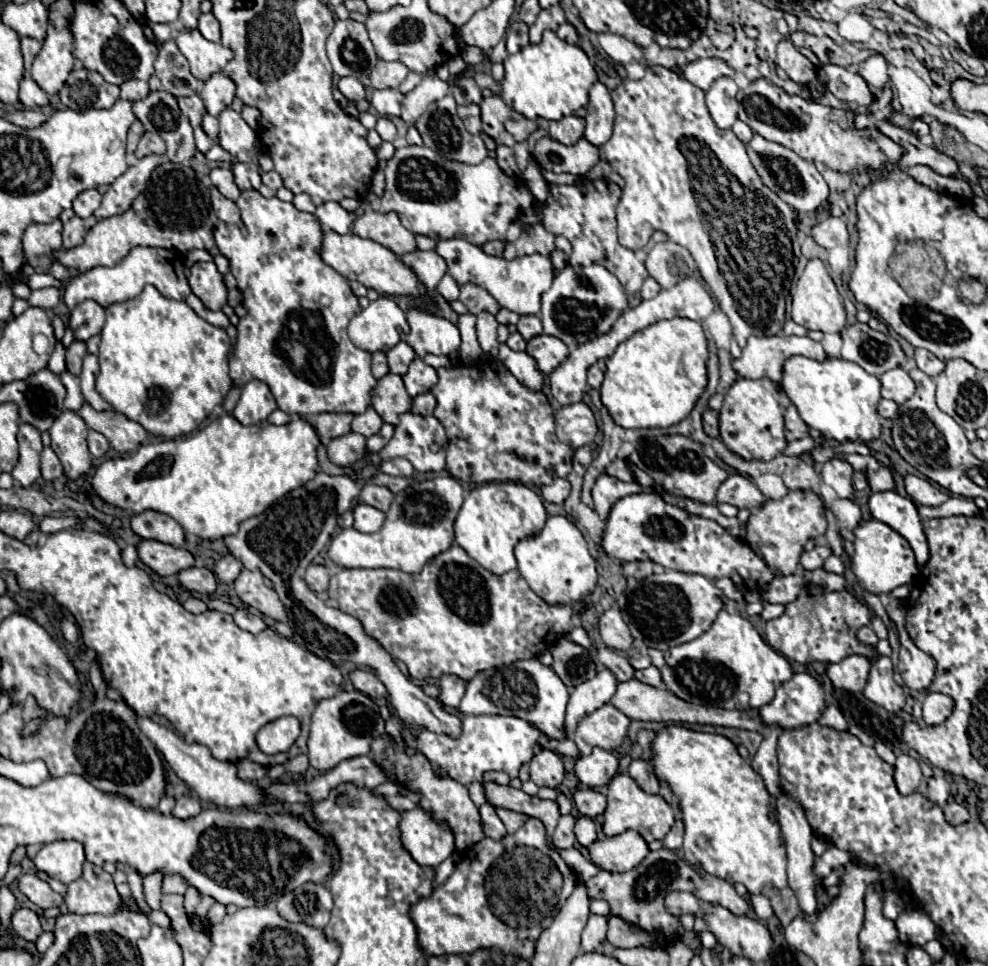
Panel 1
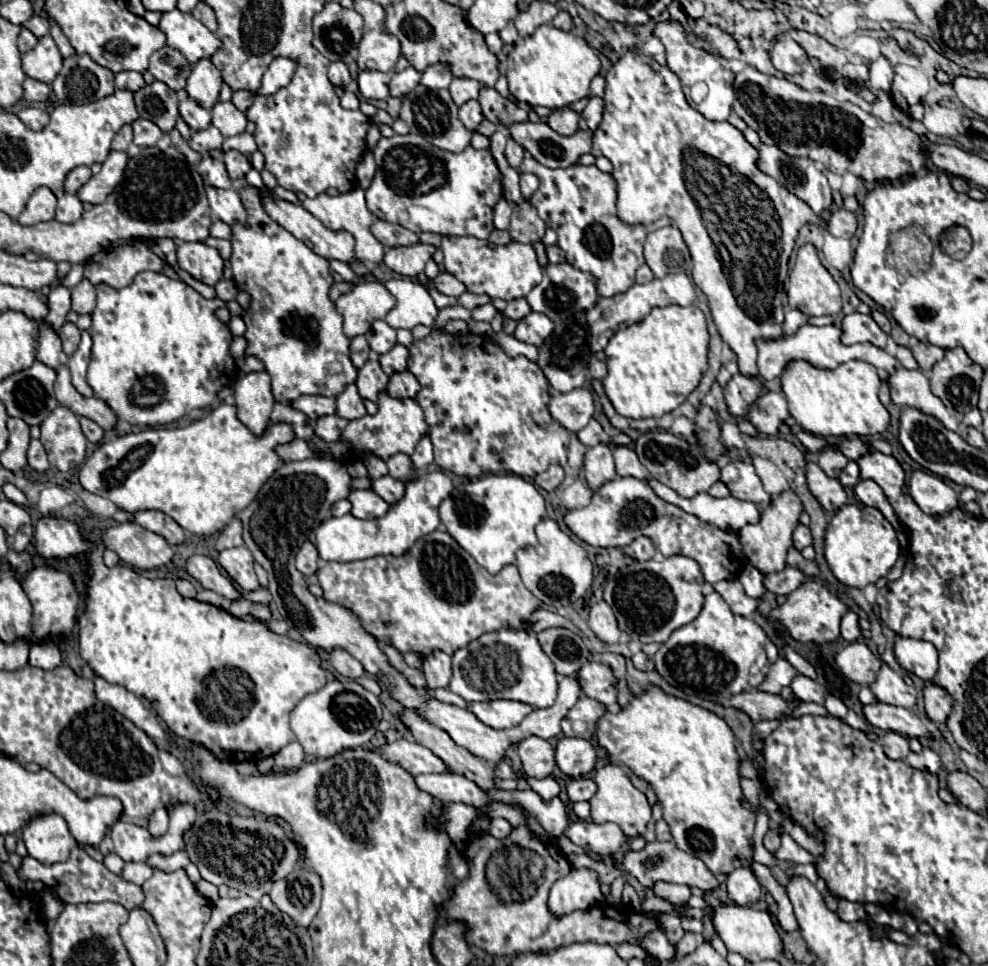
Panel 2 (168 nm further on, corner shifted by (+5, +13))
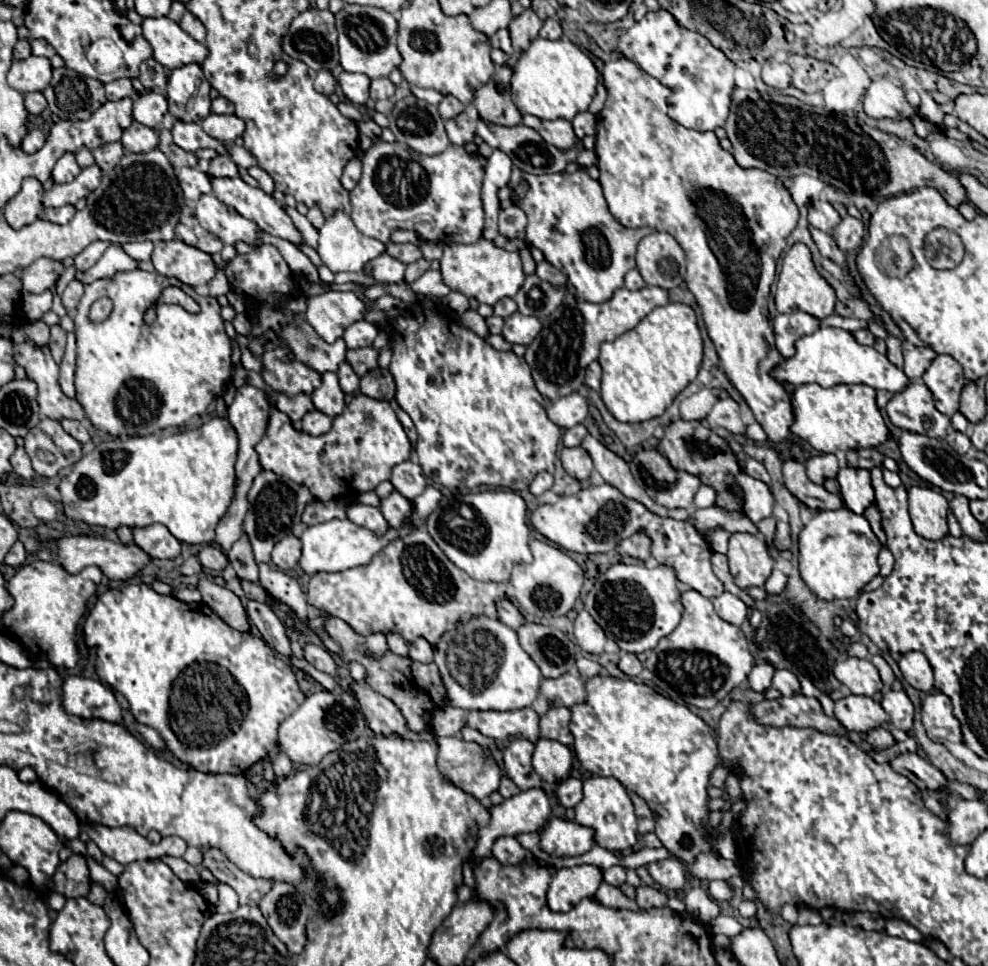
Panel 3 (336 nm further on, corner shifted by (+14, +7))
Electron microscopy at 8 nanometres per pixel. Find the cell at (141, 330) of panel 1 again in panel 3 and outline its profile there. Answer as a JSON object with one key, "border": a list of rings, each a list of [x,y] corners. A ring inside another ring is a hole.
{"border":[[[136,269],[136,271],[128,271],[128,273],[118,273],[114,279],[98,279],[98,281],[94,281],[94,283],[86,285],[86,291],[84,291],[84,297],[82,297],[80,305],[78,305],[78,315],[76,315],[74,323],[76,323],[76,331],[74,331],[74,333],[76,333],[76,343],[78,343],[78,359],[76,359],[76,399],[78,399],[78,403],[84,407],[86,417],[92,421],[92,425],[94,425],[96,429],[108,431],[108,433],[114,435],[114,437],[120,437],[120,435],[150,435],[150,433],[156,431],[156,429],[182,427],[192,415],[202,415],[202,413],[206,411],[206,407],[212,403],[212,399],[214,399],[216,395],[222,395],[224,385],[226,385],[226,381],[230,379],[230,369],[232,369],[232,363],[230,363],[232,341],[230,341],[230,337],[228,337],[226,331],[224,331],[224,321],[222,321],[222,317],[220,317],[220,305],[218,305],[218,301],[216,301],[214,297],[200,297],[200,295],[196,295],[196,291],[194,291],[190,285],[180,283],[180,281],[174,279],[174,277],[164,277],[164,275],[160,275],[160,273],[148,273],[148,271]],[[166,287],[180,287],[180,289],[184,289],[186,295],[190,295],[194,301],[198,301],[198,305],[200,305],[202,311],[196,313],[196,315],[192,315],[192,313],[188,313],[188,311],[186,311],[184,307],[180,307],[180,305],[164,305],[164,303],[158,303],[160,295],[162,295],[162,291],[164,291]],[[100,297],[110,297],[112,303],[114,303],[114,309],[112,309],[112,315],[110,315],[106,321],[94,323],[94,321],[88,319],[86,311],[90,311],[92,303],[94,303],[96,299],[100,299]],[[150,307],[156,309],[156,319],[154,319],[152,325],[148,325],[148,323],[144,321],[144,313],[146,313],[146,309],[150,309]]]}

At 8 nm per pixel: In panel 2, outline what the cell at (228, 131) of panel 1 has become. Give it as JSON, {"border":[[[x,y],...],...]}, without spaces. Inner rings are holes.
{"border":[[[219,101],[211,109],[211,117],[213,117],[213,125],[221,131],[223,137],[231,137],[231,135],[243,133],[245,125],[247,125],[245,113],[239,111],[231,101],[227,101],[227,103]]]}

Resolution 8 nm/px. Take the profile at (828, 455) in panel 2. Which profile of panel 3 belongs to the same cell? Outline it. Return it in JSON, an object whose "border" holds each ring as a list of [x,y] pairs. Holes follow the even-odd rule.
{"border":[[[816,455],[816,457],[810,457],[806,461],[806,471],[808,471],[808,477],[814,481],[814,483],[824,483],[828,477],[836,477],[838,473],[838,459],[836,455]]]}

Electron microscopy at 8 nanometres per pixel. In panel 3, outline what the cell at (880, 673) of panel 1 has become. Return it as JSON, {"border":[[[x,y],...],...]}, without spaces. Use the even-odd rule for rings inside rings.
{"border":[[[892,689],[884,691],[880,705],[890,715],[894,727],[898,727],[902,731],[908,731],[912,727],[914,707],[904,691],[892,691]]]}

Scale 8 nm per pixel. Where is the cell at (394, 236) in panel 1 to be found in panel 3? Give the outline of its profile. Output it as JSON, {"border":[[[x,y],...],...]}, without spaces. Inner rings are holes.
{"border":[[[388,241],[386,253],[390,257],[400,259],[402,263],[414,263],[414,261],[422,259],[422,251],[418,249],[418,245],[412,245],[412,243],[392,243],[392,241]]]}

